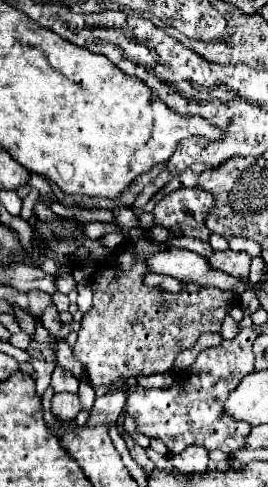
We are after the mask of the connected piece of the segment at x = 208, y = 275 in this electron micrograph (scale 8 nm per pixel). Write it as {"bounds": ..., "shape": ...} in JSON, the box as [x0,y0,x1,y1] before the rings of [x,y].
{"bounds":[148,248,248,292],"shape":[[[170,248],[164,252],[158,252],[148,258],[148,268],[156,274],[166,274],[178,280],[192,280],[196,284],[204,286],[216,286],[216,288],[226,288],[226,290],[236,290],[236,292],[246,292],[248,284],[242,284],[240,280],[216,272],[208,266],[204,256],[198,256],[190,250],[180,250],[180,248]]]}

